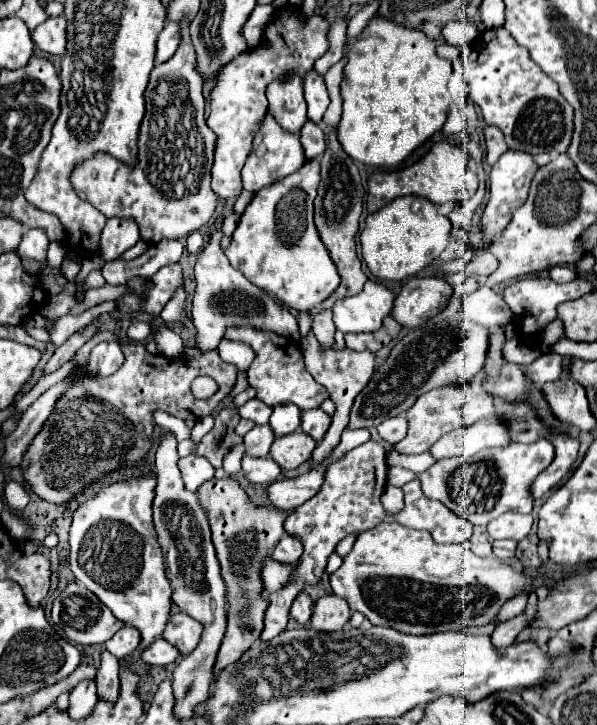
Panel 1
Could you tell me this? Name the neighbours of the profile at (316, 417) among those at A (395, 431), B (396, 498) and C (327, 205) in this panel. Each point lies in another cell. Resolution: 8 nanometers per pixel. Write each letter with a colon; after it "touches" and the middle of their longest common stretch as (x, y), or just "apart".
A: apart
B: apart
C: apart

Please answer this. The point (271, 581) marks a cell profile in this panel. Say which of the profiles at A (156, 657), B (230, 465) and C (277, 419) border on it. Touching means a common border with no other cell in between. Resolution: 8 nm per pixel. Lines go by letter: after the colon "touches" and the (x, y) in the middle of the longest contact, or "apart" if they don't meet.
A: apart
B: apart
C: apart

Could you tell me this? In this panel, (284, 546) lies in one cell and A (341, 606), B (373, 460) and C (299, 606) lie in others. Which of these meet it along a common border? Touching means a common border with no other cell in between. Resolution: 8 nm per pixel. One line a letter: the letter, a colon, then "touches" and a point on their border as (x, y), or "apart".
A: apart
B: touches (302, 545)
C: apart

